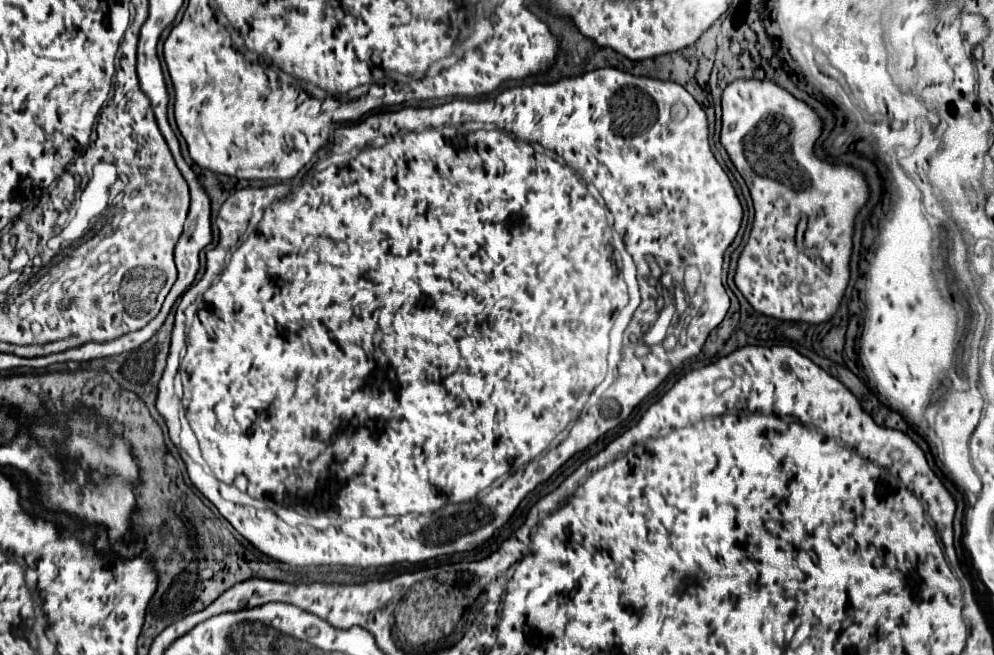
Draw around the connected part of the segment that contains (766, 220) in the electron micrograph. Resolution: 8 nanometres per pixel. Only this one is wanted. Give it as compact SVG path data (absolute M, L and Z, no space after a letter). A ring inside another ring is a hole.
M736 80L728 84L722 94L720 142L740 176L746 180L756 212L748 246L738 262L734 278L736 286L756 312L780 320L802 320L810 324L826 322L840 306L850 278L848 262L852 252L854 216L868 200L868 186L858 170L844 164L833 165L814 156L814 140L822 130L820 124L822 120L808 104L796 100L790 92L768 80ZM802 218L806 220L806 234L802 238L804 244L796 242L796 232ZM800 282L810 284L812 292L808 296L798 292Z

